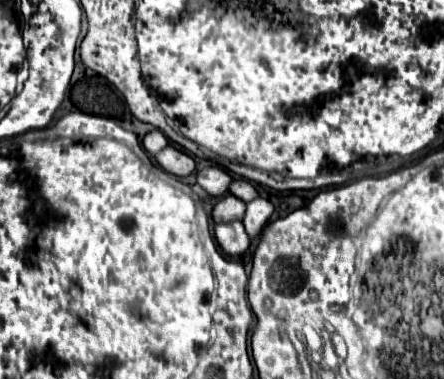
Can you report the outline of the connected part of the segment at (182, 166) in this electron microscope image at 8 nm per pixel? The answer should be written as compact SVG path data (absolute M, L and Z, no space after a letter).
M167 145L157 157L157 163L171 175L177 175L177 177L189 177L193 171L195 171L195 161L193 157L189 157L187 153L183 153L181 149L173 147L173 145Z

